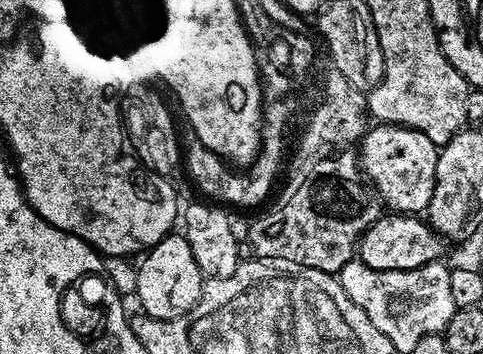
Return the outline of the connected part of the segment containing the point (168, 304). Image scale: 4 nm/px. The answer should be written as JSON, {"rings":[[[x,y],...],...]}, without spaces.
{"rings":[[[173,232],[139,259],[138,288],[134,298],[140,301],[144,309],[141,311],[147,317],[170,320],[190,312],[190,308],[198,304],[205,281],[205,274],[200,270],[190,244],[180,232]]]}

